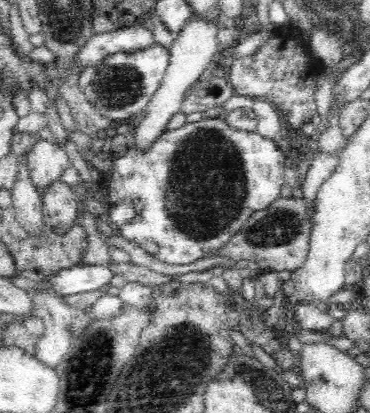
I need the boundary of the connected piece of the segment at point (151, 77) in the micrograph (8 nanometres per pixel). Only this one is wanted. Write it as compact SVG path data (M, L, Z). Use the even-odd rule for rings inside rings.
M160 44L130 54L122 52L110 55L95 67L90 67L80 74L78 86L95 111L113 124L119 124L129 117L138 119L144 113L151 97L160 88L169 67L170 57L171 52Z

